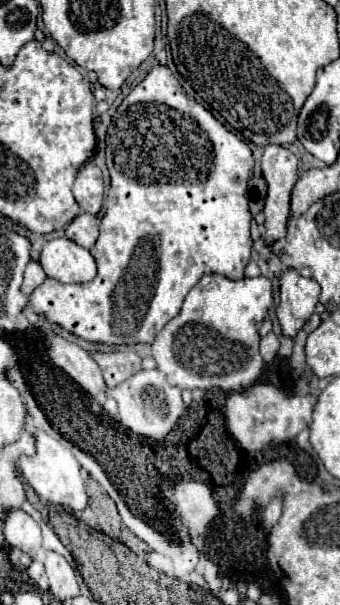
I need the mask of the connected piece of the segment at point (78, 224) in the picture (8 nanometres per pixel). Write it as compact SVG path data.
M83 212L65 228L65 236L83 248L91 248L99 236L99 220Z

